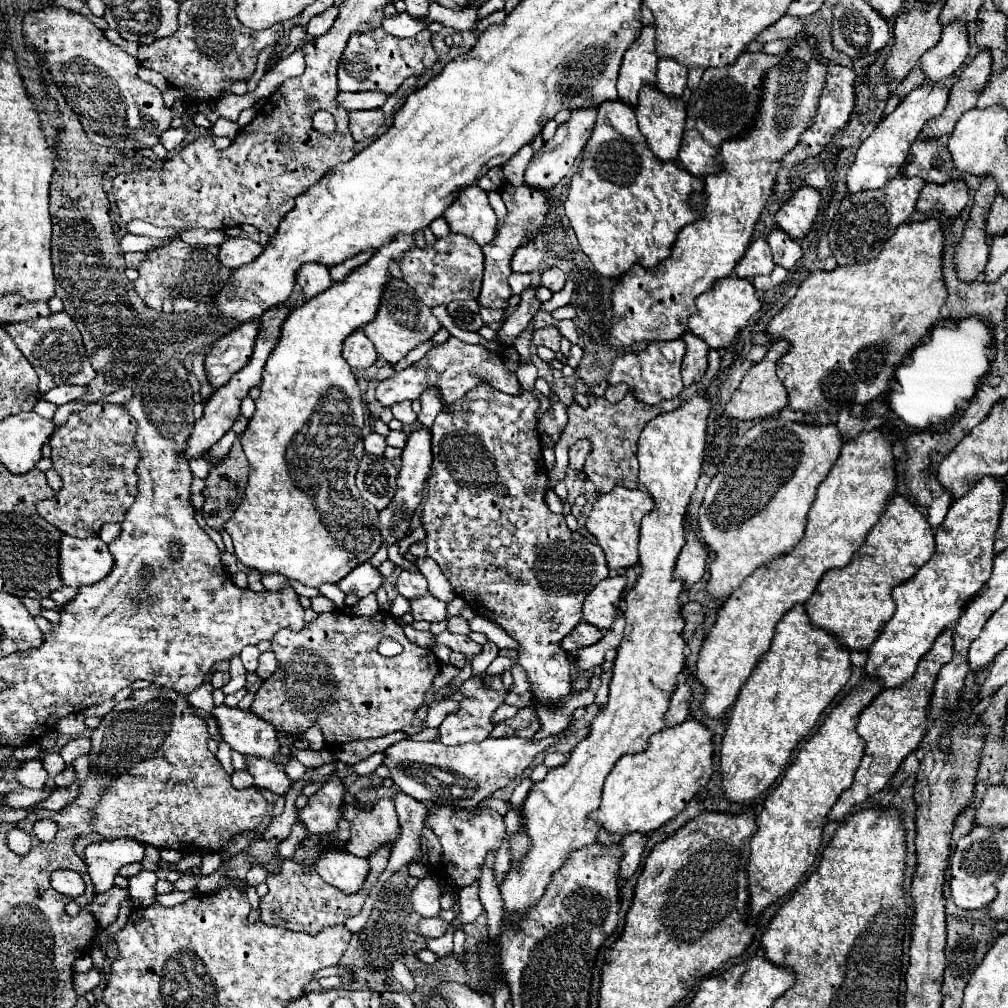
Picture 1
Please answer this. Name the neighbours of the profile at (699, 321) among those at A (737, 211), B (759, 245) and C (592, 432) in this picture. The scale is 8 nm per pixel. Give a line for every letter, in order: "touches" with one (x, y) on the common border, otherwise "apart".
A: touches (699, 295)
B: touches (742, 276)
C: apart

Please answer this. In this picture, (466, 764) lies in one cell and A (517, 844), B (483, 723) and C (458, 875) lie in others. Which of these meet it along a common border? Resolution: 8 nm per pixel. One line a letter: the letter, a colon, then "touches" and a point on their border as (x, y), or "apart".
A: apart
B: touches (463, 743)
C: touches (450, 806)

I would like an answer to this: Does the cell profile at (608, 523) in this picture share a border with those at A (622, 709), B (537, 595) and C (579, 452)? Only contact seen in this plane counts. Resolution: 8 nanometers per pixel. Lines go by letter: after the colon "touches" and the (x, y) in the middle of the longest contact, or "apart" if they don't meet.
A: touches (643, 517)
B: touches (603, 554)
C: apart

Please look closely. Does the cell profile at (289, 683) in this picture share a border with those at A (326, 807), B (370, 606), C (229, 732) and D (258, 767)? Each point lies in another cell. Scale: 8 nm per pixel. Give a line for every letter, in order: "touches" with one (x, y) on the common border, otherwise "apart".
A: apart
B: touches (364, 615)
C: touches (263, 719)
D: apart

